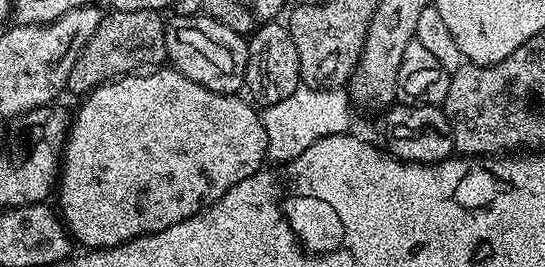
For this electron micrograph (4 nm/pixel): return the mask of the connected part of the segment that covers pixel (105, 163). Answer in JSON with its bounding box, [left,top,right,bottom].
[56,67,268,250]

